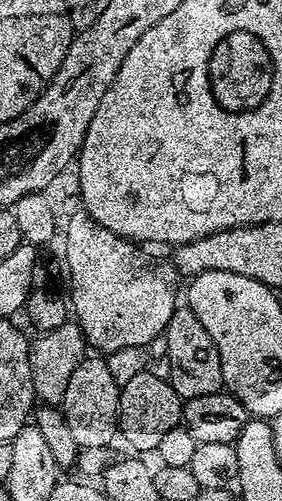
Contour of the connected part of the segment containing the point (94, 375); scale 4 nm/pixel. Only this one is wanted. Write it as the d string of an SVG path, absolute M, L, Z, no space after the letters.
M96 355L85 356L78 367L70 375L70 383L66 383L66 395L62 402L62 412L70 431L74 434L74 443L78 443L81 449L86 447L102 447L108 449L112 440L118 437L118 418L120 416L120 391L121 385L116 382L110 371L107 360Z

